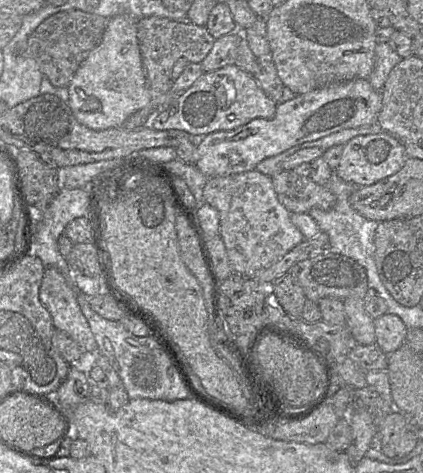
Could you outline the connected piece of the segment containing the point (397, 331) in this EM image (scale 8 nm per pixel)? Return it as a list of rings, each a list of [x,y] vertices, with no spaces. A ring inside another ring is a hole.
[[[386,313],[374,319],[375,345],[386,355],[400,348],[406,341],[407,327],[395,314]]]

